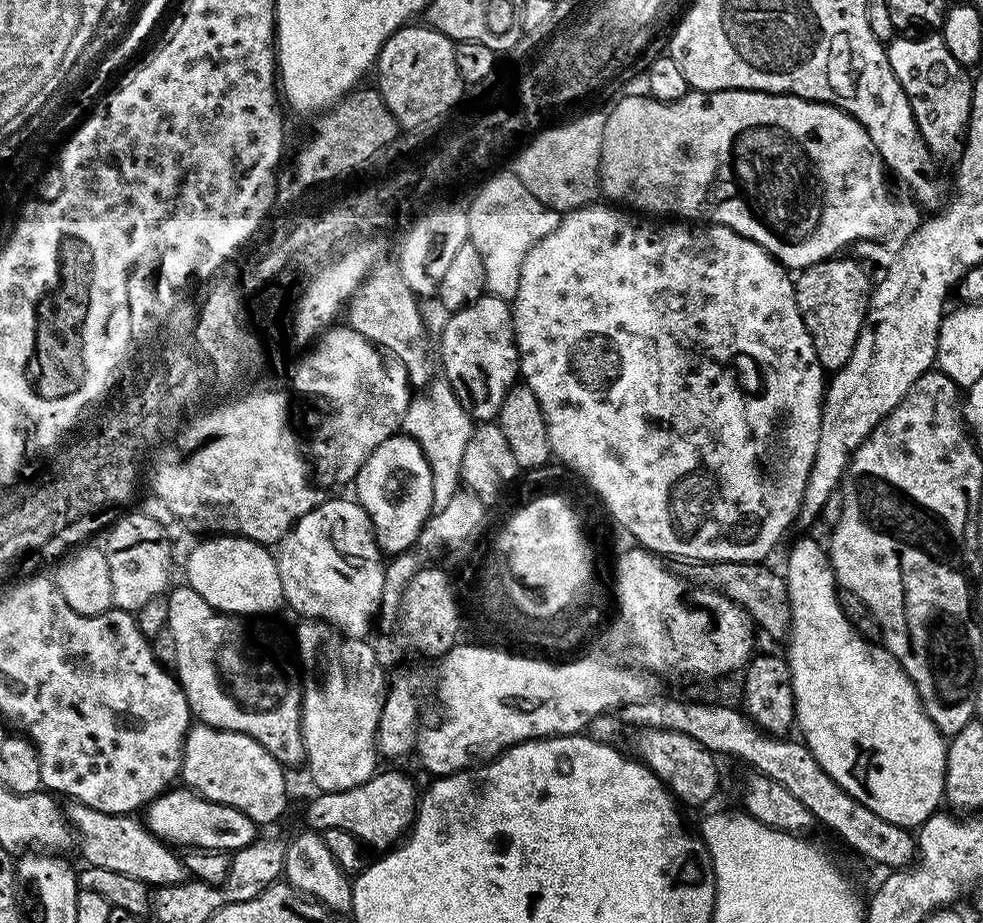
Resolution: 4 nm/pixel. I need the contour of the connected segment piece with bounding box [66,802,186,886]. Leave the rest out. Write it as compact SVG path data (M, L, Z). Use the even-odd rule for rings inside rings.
M69 803L66 808L66 819L79 837L78 848L84 855L83 863L87 866L102 866L106 870L115 870L118 874L130 874L130 878L138 878L149 886L167 886L169 884L182 884L186 879L184 861L179 855L175 856L173 849L159 836L148 831L143 823L135 819L135 815L119 816L118 814L106 814L102 810L94 810L85 804Z

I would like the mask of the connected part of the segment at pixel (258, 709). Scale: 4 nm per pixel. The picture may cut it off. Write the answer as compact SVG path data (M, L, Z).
M192 587L175 588L167 593L167 629L174 634L178 646L174 675L180 682L180 689L186 694L189 713L199 723L209 724L211 728L230 730L254 738L254 742L261 744L279 764L303 765L304 743L300 730L302 676L294 659L293 645L289 641L288 645L274 629L255 624L255 619L221 612Z

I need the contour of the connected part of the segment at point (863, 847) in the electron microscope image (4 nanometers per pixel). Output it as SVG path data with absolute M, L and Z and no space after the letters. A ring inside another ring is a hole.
M658 694L651 700L621 705L618 708L621 722L630 724L634 730L642 728L674 730L678 734L686 734L690 738L694 738L694 742L702 742L702 746L713 754L721 754L720 752L722 752L726 756L737 756L738 759L748 763L749 769L769 776L771 780L778 782L778 786L786 786L786 790L790 790L790 794L794 794L794 798L798 798L798 802L802 802L802 806L806 806L806 810L810 810L812 819L817 825L825 824L846 847L853 848L862 859L869 860L872 864L881 864L884 870L899 870L907 868L912 863L916 854L915 835L909 829L900 828L894 822L886 822L886 818L878 818L878 814L874 814L874 810L866 810L866 806L862 806L862 802L858 802L853 796L846 794L846 790L842 790L842 786L838 786L838 782L834 782L830 778L830 774L826 774L826 770L822 770L822 766L818 766L818 762L807 744L803 742L795 744L794 741L788 740L789 738L768 735L767 732L756 727L739 707L727 708L724 704L698 704L690 700L674 700L668 696L664 698L662 696Z

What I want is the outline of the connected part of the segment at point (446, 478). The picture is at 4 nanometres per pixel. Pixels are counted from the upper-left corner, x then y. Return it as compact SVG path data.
M445 378L433 379L423 389L406 410L406 418L402 425L405 436L412 436L419 441L432 470L434 482L434 498L432 506L441 512L450 503L450 498L462 487L461 476L466 446L469 445L474 429L474 417L454 394L450 382Z

